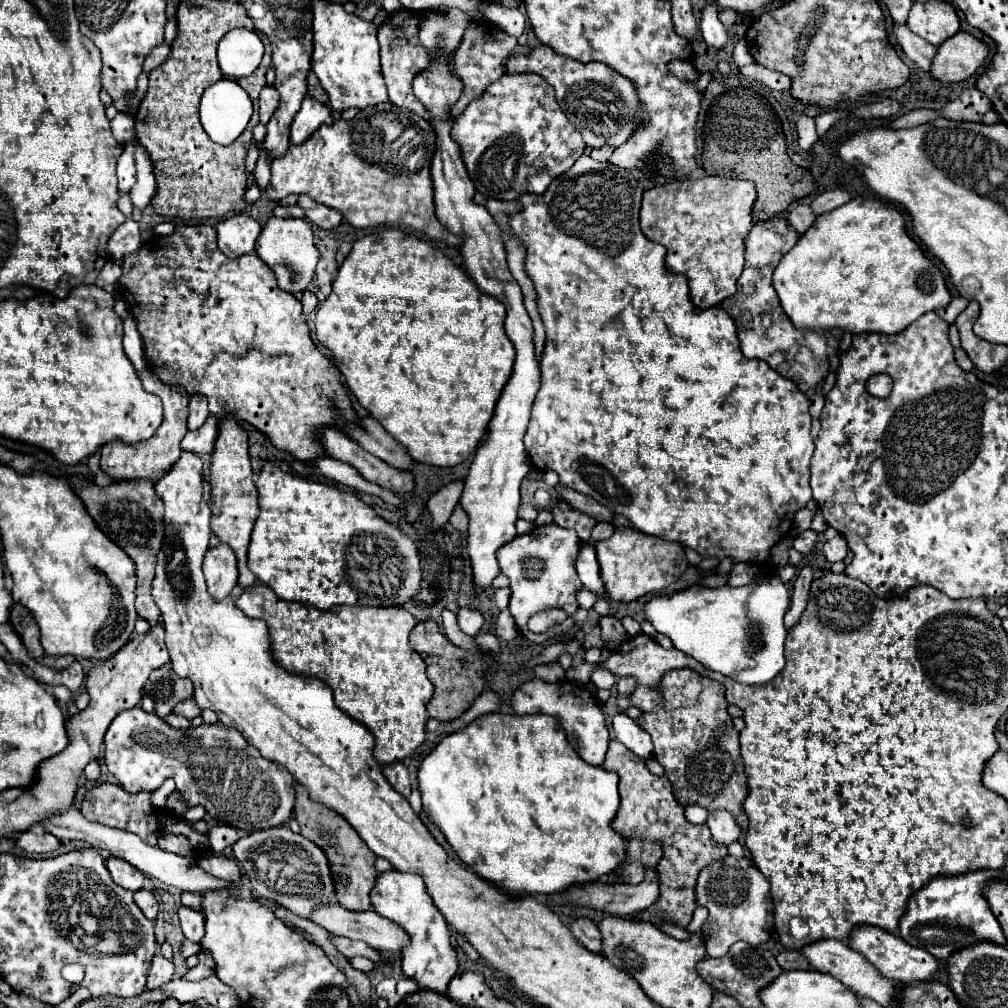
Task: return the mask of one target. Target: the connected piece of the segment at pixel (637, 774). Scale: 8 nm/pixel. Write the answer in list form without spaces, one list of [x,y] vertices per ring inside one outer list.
[[[616,739],[610,741],[602,767],[608,771],[616,771],[620,777],[620,809],[612,827],[624,839],[636,839],[636,837],[654,839],[654,841],[662,841],[664,847],[664,857],[658,863],[660,899],[638,919],[650,921],[654,925],[668,921],[678,927],[688,927],[688,923],[692,921],[692,913],[696,909],[696,899],[694,899],[696,877],[704,865],[728,855],[726,845],[716,845],[706,825],[688,823],[684,817],[684,807],[678,805],[678,801],[674,799],[668,777],[656,777],[654,773],[650,773],[646,761],[636,757],[620,741]]]

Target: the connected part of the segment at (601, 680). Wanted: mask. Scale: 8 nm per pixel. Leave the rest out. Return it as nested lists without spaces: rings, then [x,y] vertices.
[[[596,669],[594,673],[592,673],[592,683],[598,687],[598,689],[610,689],[614,683],[616,683],[616,677],[610,673],[610,671],[606,671],[606,669]]]

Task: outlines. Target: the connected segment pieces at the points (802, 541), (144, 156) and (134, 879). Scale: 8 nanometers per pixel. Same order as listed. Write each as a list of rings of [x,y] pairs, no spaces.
[[[804,531],[796,537],[794,549],[800,551],[802,555],[812,555],[816,551],[816,543],[818,543],[818,535],[814,531]]]
[[[134,139],[134,147],[136,147],[134,163],[136,163],[138,181],[134,183],[134,187],[130,191],[130,197],[132,197],[134,207],[144,209],[156,193],[156,177],[154,177],[154,169],[152,169],[152,161],[148,157],[148,151],[136,139]]]
[[[112,857],[112,859],[106,859],[106,867],[110,871],[110,877],[116,885],[120,885],[122,889],[128,889],[128,891],[138,891],[140,887],[144,887],[144,873],[140,873],[136,867],[128,865],[126,861],[120,861],[118,857]]]

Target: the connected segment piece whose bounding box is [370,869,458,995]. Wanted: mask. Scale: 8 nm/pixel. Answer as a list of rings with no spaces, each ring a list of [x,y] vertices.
[[[396,869],[386,871],[378,877],[370,899],[376,913],[400,925],[408,933],[408,937],[412,937],[412,941],[400,951],[402,973],[416,981],[418,989],[432,989],[434,993],[448,995],[448,985],[458,971],[458,957],[456,949],[450,943],[448,923],[430,899],[422,877],[412,873],[400,873]]]

